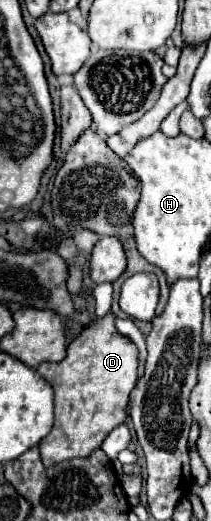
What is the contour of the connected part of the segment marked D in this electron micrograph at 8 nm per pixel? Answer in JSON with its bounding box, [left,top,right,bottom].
[37,312,139,464]

